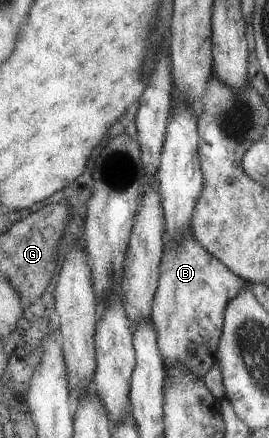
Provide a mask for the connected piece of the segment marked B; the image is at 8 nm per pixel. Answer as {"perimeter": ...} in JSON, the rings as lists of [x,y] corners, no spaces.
{"perimeter":[[[190,227],[185,229],[177,242],[165,241],[163,244],[150,323],[156,333],[157,349],[164,370],[182,366],[202,379],[215,361],[225,304],[237,295],[245,282],[214,258],[194,238]]]}

